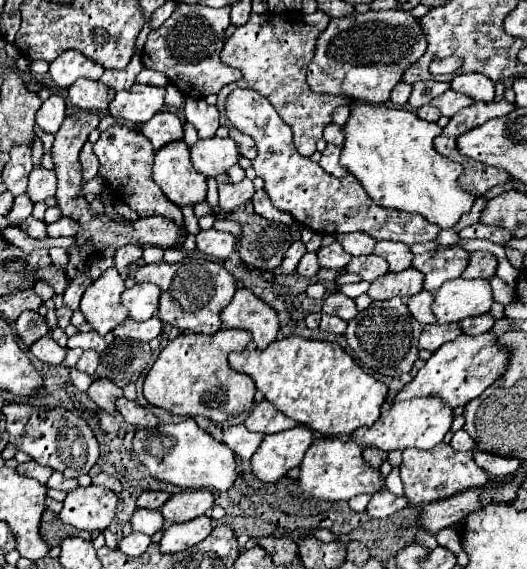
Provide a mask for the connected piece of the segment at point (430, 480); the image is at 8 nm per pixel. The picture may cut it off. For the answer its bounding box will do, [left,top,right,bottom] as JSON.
[400,442,494,506]

